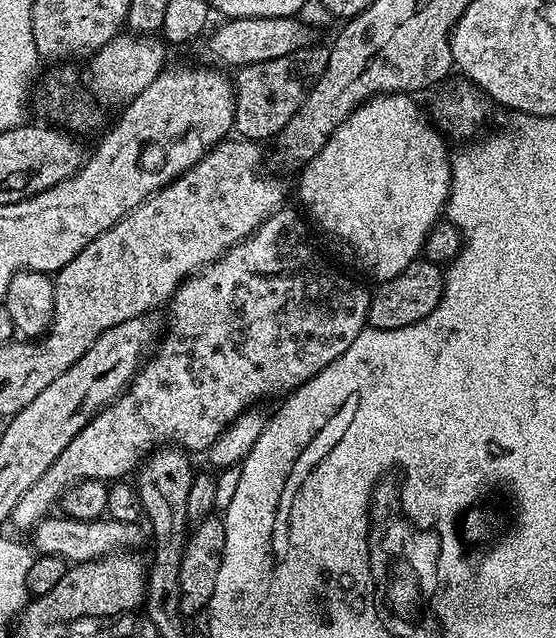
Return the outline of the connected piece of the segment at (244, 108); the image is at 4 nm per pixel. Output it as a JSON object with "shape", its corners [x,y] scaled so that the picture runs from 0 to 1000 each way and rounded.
{"shape":[[[563,71],[514,83],[514,89],[493,89],[493,96],[464,96],[457,102],[430,107],[421,118],[421,205],[430,216],[477,221],[495,219],[529,177],[550,158],[567,130],[588,105],[588,72]]]}

